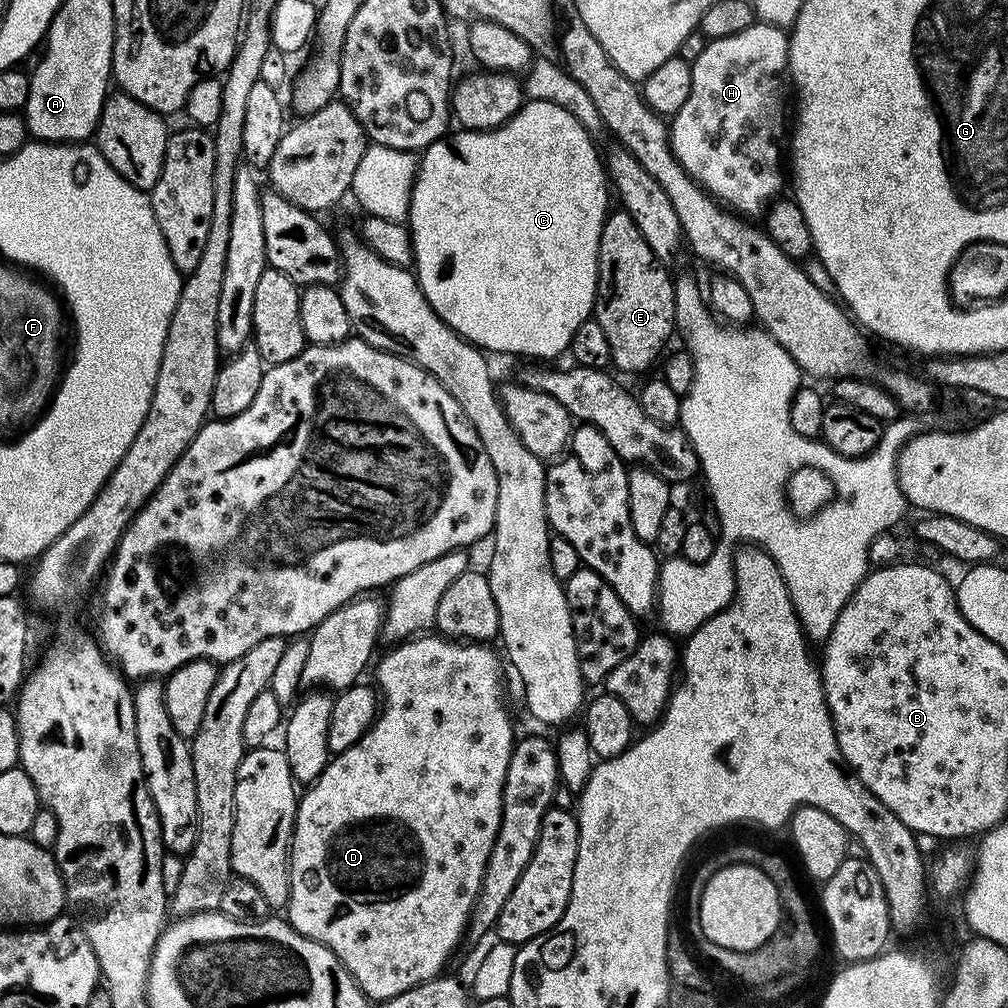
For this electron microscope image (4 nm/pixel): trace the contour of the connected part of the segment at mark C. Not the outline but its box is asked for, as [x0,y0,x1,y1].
[406,99,610,362]

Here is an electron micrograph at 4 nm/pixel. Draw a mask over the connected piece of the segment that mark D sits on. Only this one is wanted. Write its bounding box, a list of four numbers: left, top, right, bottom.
[288,634,514,1002]

